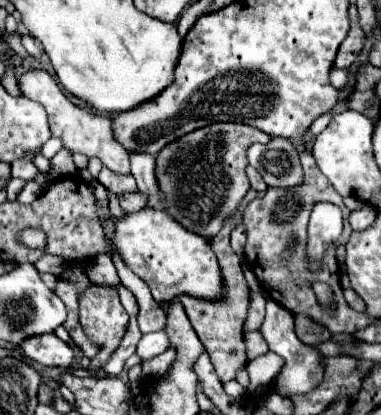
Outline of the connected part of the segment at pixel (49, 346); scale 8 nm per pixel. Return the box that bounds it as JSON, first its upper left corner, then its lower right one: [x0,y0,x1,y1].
[21,333,75,369]

